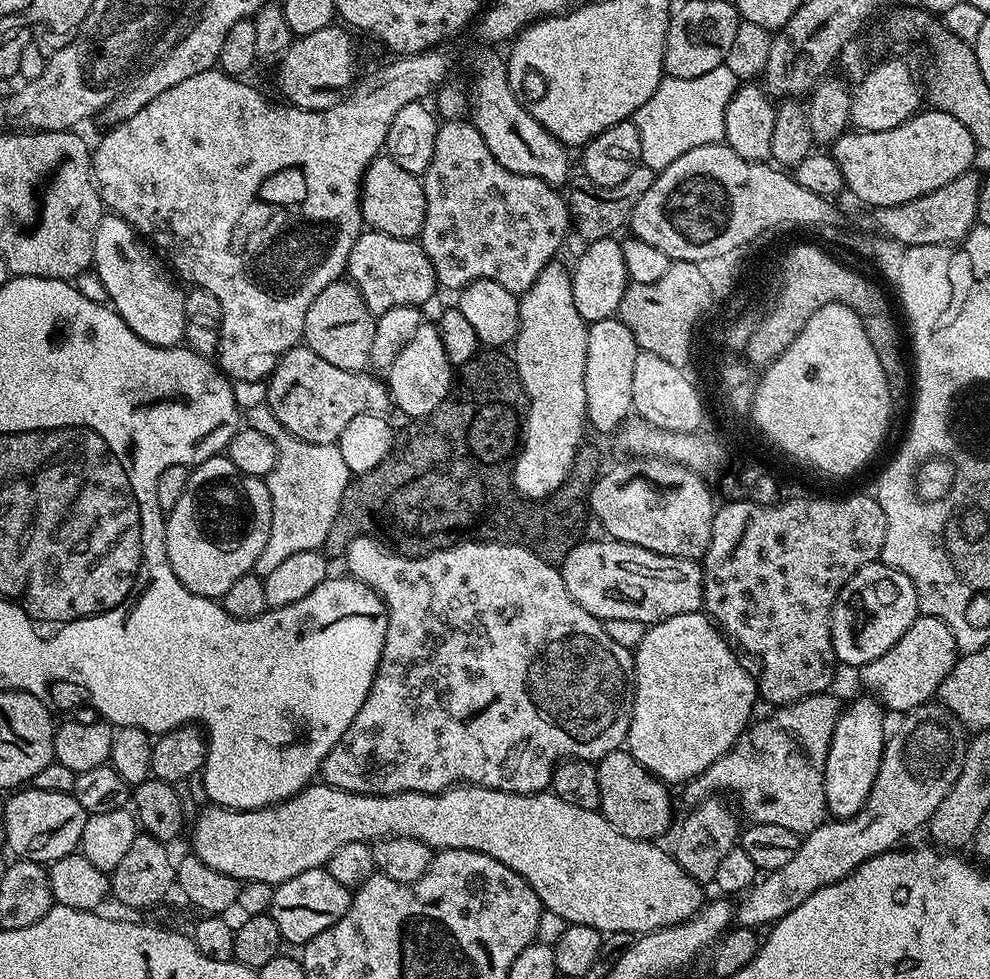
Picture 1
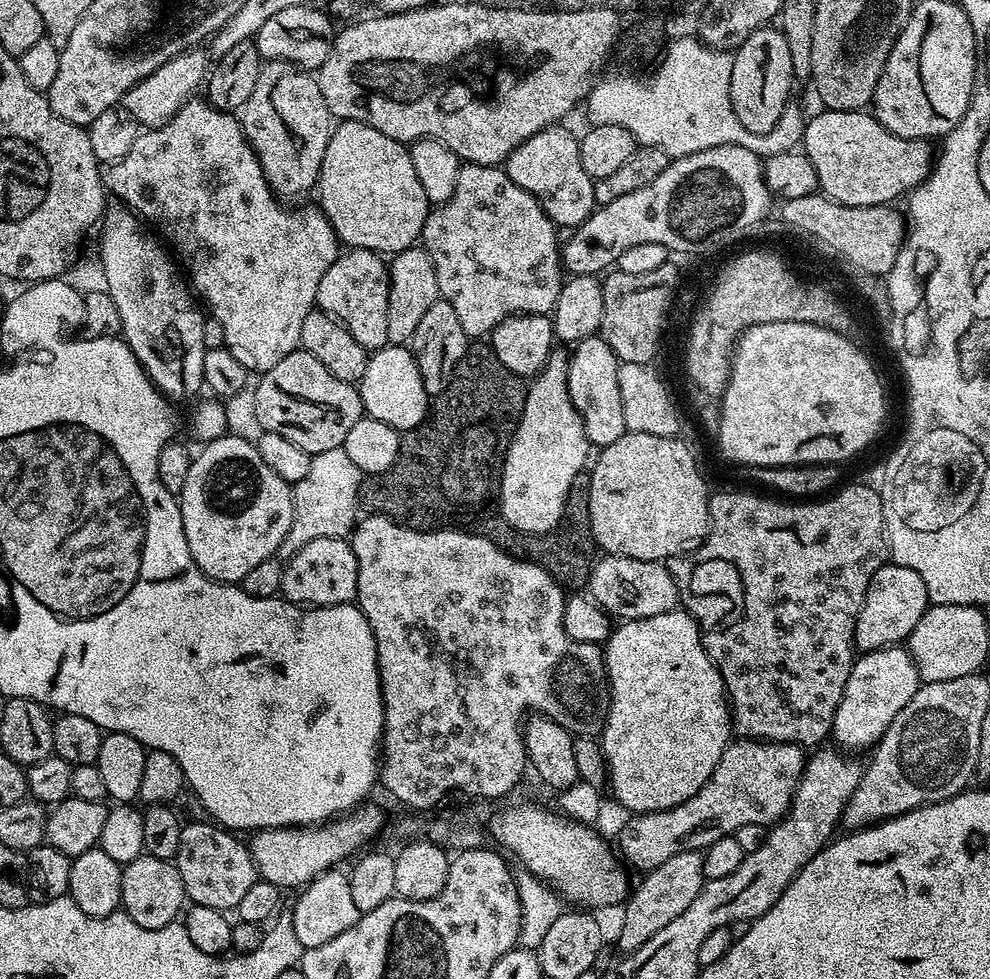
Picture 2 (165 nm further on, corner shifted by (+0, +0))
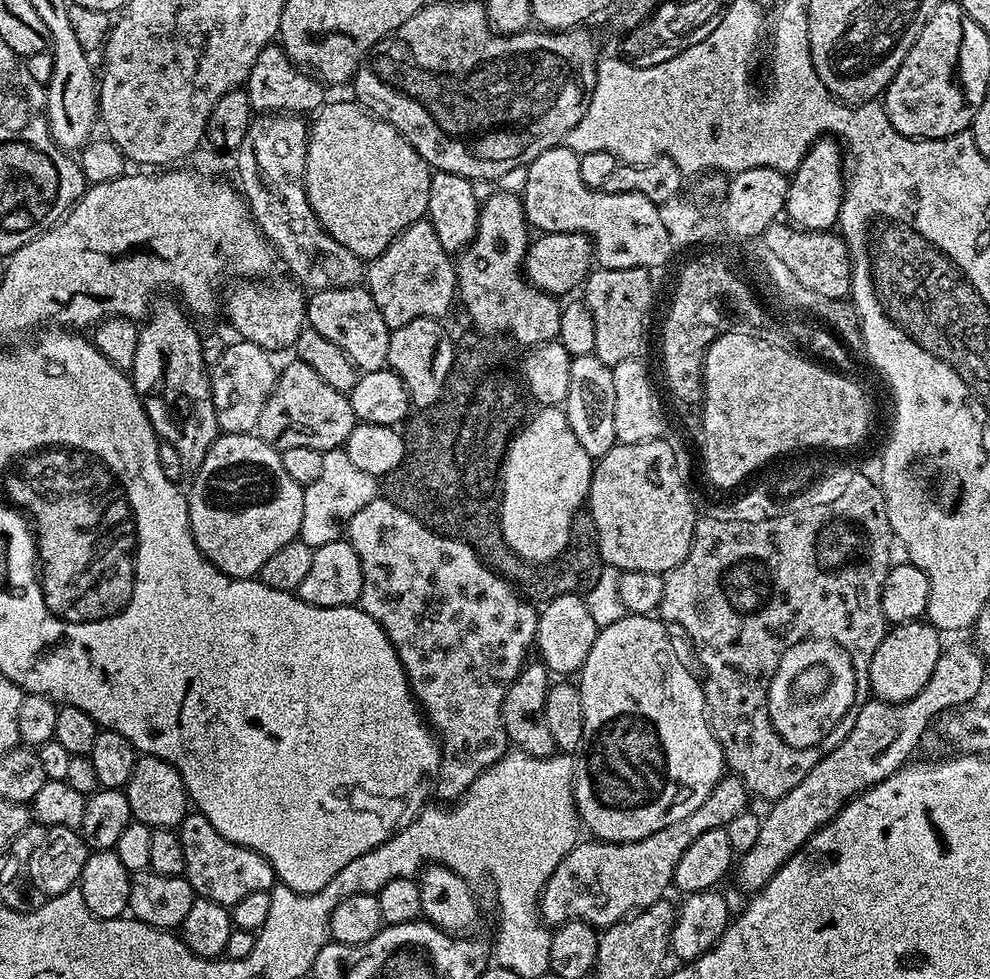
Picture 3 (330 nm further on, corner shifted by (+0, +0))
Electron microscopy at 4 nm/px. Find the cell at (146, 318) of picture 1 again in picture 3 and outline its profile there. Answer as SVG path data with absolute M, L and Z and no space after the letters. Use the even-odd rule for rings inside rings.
M159 302L153 307L146 323L141 325L138 351L134 356L134 366L130 370L130 379L140 396L151 426L157 437L166 444L174 446L181 457L184 475L195 475L201 468L210 446L220 435L217 426L217 410L213 402L211 375L208 365L202 358L201 333L191 324L189 315L177 304Z

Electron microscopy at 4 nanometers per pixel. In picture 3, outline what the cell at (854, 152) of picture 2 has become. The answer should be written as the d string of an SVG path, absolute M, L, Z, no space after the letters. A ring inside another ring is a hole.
M832 138L812 143L806 158L791 173L783 215L805 232L827 232L837 227L846 183L846 156L841 145Z

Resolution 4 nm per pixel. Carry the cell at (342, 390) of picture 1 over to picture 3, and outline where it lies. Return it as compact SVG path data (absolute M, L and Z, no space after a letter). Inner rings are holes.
M293 359L291 363L279 369L274 390L266 406L262 406L255 435L277 450L310 446L310 450L325 453L343 448L358 423L351 399L345 393L334 390L334 386L322 382L319 374L310 370L306 362Z

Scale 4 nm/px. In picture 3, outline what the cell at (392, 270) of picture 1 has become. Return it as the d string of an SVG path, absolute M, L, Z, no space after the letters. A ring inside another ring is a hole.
M367 287L321 288L313 291L306 300L306 324L318 330L322 338L334 342L334 346L341 347L346 358L350 358L361 373L373 372L388 363L390 330L378 306L374 306L374 298Z

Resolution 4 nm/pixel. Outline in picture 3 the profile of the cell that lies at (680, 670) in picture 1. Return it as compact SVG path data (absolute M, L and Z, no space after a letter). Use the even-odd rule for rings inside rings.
M625 614L620 621L614 622L605 628L599 629L594 638L594 646L590 646L590 654L586 654L586 662L580 667L578 673L578 687L582 698L582 742L580 750L575 757L576 777L572 779L572 789L576 799L576 814L580 818L581 825L588 828L593 837L597 840L614 842L638 842L642 838L650 838L650 834L655 834L657 830L663 830L666 826L671 826L673 822L682 822L686 814L694 814L706 798L714 790L714 786L719 782L720 777L725 775L726 765L722 746L717 742L716 735L712 732L710 717L706 711L704 703L704 685L696 676L680 661L680 656L676 653L676 648L672 645L672 636L669 625L655 615L633 616Z

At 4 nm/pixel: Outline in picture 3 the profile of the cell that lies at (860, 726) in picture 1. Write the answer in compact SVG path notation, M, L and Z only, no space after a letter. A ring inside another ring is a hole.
M923 619L889 627L870 662L868 687L871 695L875 699L897 704L919 694L922 686L930 682L930 674L934 674L934 662L938 662L942 651L940 639L941 633Z

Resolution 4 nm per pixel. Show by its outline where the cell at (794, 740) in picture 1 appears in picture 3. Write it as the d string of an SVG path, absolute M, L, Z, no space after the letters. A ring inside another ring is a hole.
M725 774L714 786L710 798L706 798L706 802L702 802L702 806L698 806L698 810L694 810L694 814L686 814L686 818L682 818L682 822L673 822L671 826L666 826L663 830L657 830L655 834L650 834L650 838L621 844L595 838L577 842L570 850L570 854L566 854L566 858L562 858L562 862L558 862L558 870L554 870L554 874L550 874L550 878L546 882L544 892L540 895L540 919L548 926L559 926L566 920L581 920L591 924L597 930L603 930L620 920L628 919L637 912L643 912L652 904L657 904L659 900L665 899L664 891L673 887L672 875L678 866L678 858L682 858L682 854L686 854L686 850L690 850L694 838L706 834L706 830L724 827L730 822L730 818L745 812L749 807L748 800L750 801L750 793L743 782L734 775Z

